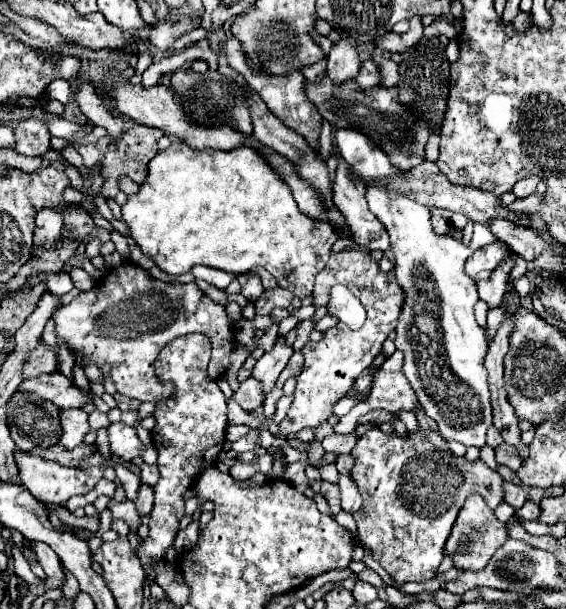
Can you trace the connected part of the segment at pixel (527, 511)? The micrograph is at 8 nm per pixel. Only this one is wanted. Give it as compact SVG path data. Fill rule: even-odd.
M529 500L525 502L525 506L521 510L517 510L517 516L519 518L525 518L525 520L537 520L539 514L541 514L541 508L537 504L529 502Z

